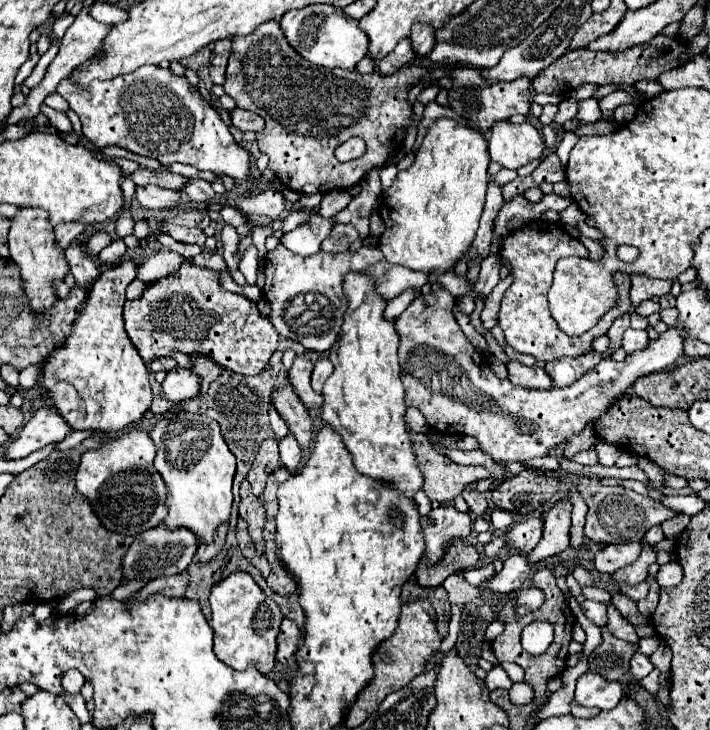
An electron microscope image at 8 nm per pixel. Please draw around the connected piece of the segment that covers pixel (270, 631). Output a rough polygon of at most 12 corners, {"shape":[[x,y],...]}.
{"shape":[[251,574],[213,584],[215,652],[269,674],[281,608]]}

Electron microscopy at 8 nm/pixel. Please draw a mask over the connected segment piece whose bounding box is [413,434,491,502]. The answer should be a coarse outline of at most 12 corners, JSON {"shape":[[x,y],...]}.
{"shape":[[425,434],[413,436],[425,492],[453,502],[467,484],[491,476],[435,452]]}

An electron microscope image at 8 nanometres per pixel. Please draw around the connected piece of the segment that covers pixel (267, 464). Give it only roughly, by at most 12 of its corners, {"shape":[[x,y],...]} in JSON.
{"shape":[[263,440],[247,480],[261,496],[279,462],[277,440]]}

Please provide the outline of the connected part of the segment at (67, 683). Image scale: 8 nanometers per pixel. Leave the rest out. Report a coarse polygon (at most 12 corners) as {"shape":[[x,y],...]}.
{"shape":[[67,670],[61,676],[65,694],[77,696],[85,676],[77,670]]}

